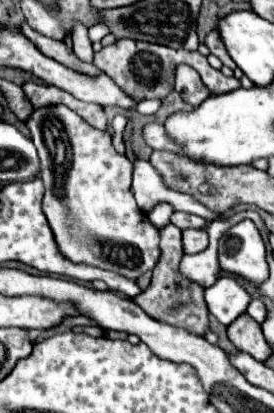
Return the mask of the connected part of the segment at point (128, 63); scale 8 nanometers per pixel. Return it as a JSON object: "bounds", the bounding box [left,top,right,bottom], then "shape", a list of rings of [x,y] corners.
{"bounds":[92,38,240,102],"shape":[[[122,38],[110,46],[104,46],[100,52],[94,54],[92,64],[98,70],[102,70],[104,74],[108,74],[128,96],[132,96],[136,102],[142,102],[146,98],[164,100],[174,90],[174,70],[182,62],[190,64],[202,76],[202,82],[212,90],[212,94],[232,92],[232,90],[240,88],[240,82],[236,78],[226,78],[220,70],[214,70],[200,52],[172,50],[172,48],[166,48],[160,44],[150,44],[150,42],[142,42],[142,40],[130,40],[130,38]]]}

